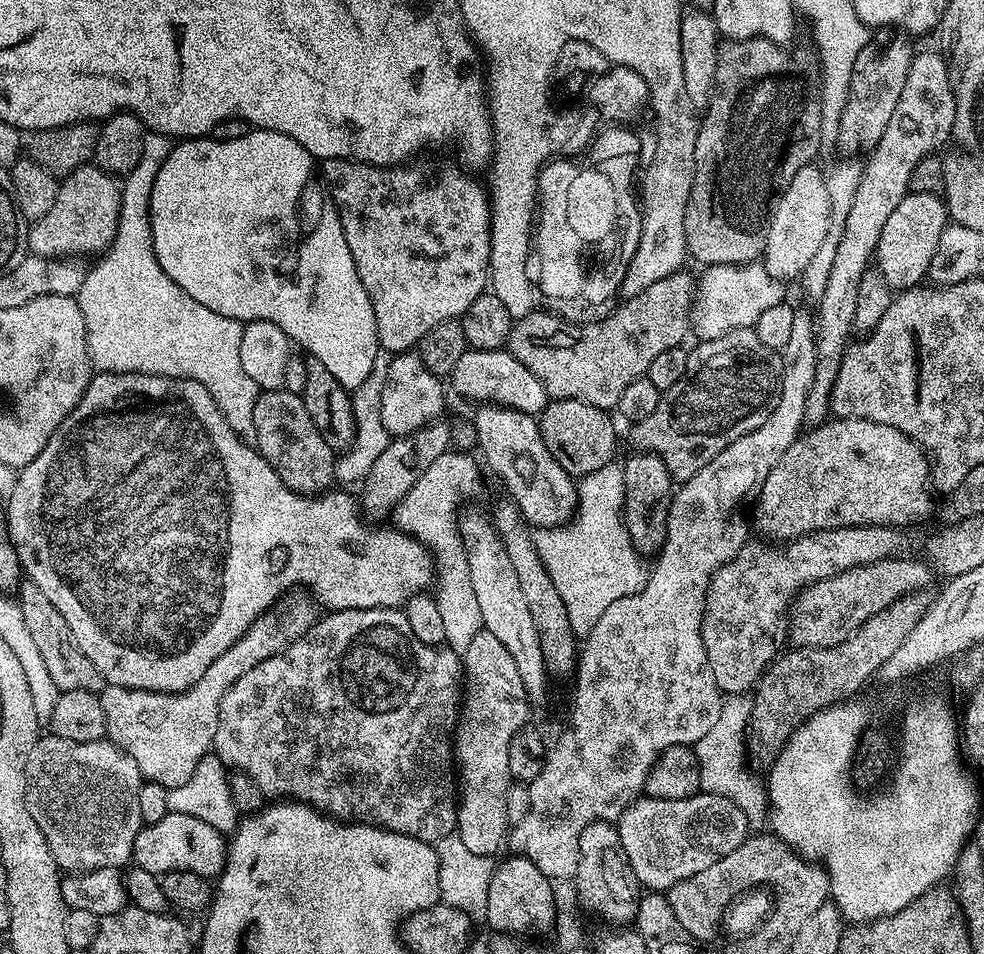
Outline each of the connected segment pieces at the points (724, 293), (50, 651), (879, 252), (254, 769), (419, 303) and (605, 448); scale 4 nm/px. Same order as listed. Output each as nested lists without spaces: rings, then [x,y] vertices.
[[[763,263],[709,264],[698,276],[692,301],[691,331],[697,341],[722,338],[722,334],[739,328],[752,328],[760,315],[784,299],[785,285],[764,269]]]
[[[21,579],[18,585],[18,603],[22,610],[22,622],[26,622],[26,630],[34,638],[34,646],[38,646],[38,654],[42,654],[42,662],[46,662],[46,670],[50,678],[54,678],[54,686],[61,692],[70,690],[90,690],[94,693],[101,693],[106,687],[106,681],[98,666],[82,654],[78,642],[74,642],[74,633],[70,631],[70,622],[58,614],[54,602],[46,598],[42,586],[35,584],[33,580]]]
[[[909,191],[908,195],[902,198],[902,202],[898,202],[898,206],[890,213],[890,218],[886,218],[886,226],[882,226],[882,234],[878,238],[874,257],[875,271],[880,272],[882,278],[894,290],[917,287],[928,275],[930,258],[934,258],[938,238],[942,238],[942,230],[949,222],[948,207],[944,205],[943,199],[937,193]]]
[[[367,608],[366,610],[335,610],[328,617],[317,619],[307,636],[302,637],[285,652],[258,662],[254,670],[246,670],[220,703],[218,730],[214,734],[214,752],[225,766],[245,772],[260,791],[268,798],[287,798],[302,804],[311,804],[318,812],[334,820],[374,824],[377,828],[388,828],[391,832],[406,834],[422,842],[436,845],[439,840],[456,831],[456,810],[458,807],[458,784],[454,779],[454,733],[458,709],[462,703],[462,656],[453,648],[433,646],[418,642],[406,614],[399,608]]]
[[[325,160],[322,164],[322,176],[330,189],[332,202],[342,222],[342,230],[346,234],[346,246],[350,246],[350,254],[354,258],[354,266],[358,270],[358,278],[362,278],[362,286],[366,286],[366,294],[370,294],[370,306],[374,306],[374,322],[378,330],[378,342],[381,348],[399,354],[415,349],[420,340],[434,326],[447,320],[459,320],[466,310],[470,310],[470,302],[481,296],[490,284],[490,246],[492,245],[492,206],[489,193],[476,180],[463,176],[460,172],[444,172],[440,177],[428,177],[420,168],[412,166],[393,166],[377,168],[370,164],[361,164],[351,160]]]
[[[549,399],[544,411],[540,413],[538,423],[542,442],[546,442],[546,450],[550,450],[550,454],[554,454],[558,466],[562,466],[562,470],[569,472],[573,478],[585,476],[594,470],[602,470],[602,466],[613,463],[615,456],[612,455],[616,452],[616,428],[608,416],[611,415],[605,409],[590,406],[581,400]]]

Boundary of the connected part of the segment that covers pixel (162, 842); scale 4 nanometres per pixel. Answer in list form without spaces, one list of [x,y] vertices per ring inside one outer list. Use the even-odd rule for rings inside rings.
[[[168,811],[158,822],[141,827],[138,838],[134,838],[131,863],[142,870],[150,870],[157,878],[168,872],[193,872],[205,878],[216,878],[224,871],[227,857],[225,833],[210,826],[210,822],[202,822],[202,818]]]

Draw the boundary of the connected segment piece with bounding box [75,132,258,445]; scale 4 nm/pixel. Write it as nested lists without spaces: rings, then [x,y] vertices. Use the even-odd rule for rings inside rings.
[[[148,132],[142,142],[142,158],[138,158],[138,166],[134,166],[134,170],[123,177],[116,237],[95,261],[96,268],[87,269],[82,286],[75,294],[86,322],[88,353],[93,369],[100,374],[145,372],[151,376],[177,376],[202,382],[202,386],[210,390],[214,402],[222,410],[230,430],[234,430],[234,434],[238,434],[244,443],[255,445],[254,402],[258,389],[254,378],[242,370],[242,357],[238,354],[242,346],[244,324],[234,318],[214,314],[214,310],[202,306],[202,302],[194,302],[194,298],[190,298],[190,294],[186,294],[186,290],[182,290],[182,286],[174,283],[170,274],[158,266],[158,258],[154,254],[150,230],[150,194],[154,194],[154,178],[158,178],[158,170],[162,170],[162,162],[170,158],[173,147],[173,137],[163,136],[160,132]]]

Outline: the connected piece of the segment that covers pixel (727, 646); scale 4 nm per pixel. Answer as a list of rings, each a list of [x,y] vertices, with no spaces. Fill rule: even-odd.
[[[869,524],[812,532],[809,536],[800,536],[783,546],[769,546],[764,542],[749,542],[741,546],[740,553],[729,564],[720,565],[720,569],[712,575],[708,587],[708,601],[704,603],[704,621],[700,627],[708,665],[721,693],[748,694],[761,682],[769,665],[781,655],[785,647],[783,644],[786,644],[788,613],[793,600],[805,588],[854,566],[899,557],[903,553],[900,551],[904,548],[904,535],[898,528]]]

